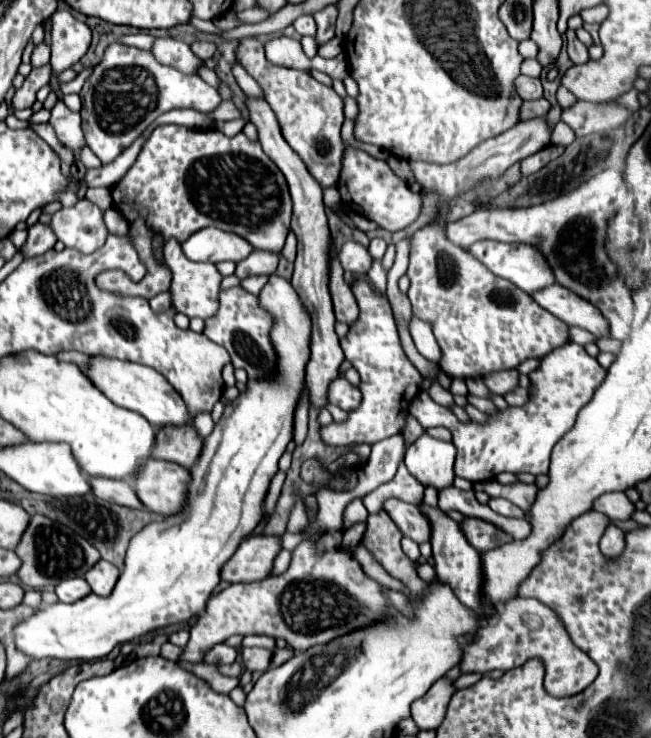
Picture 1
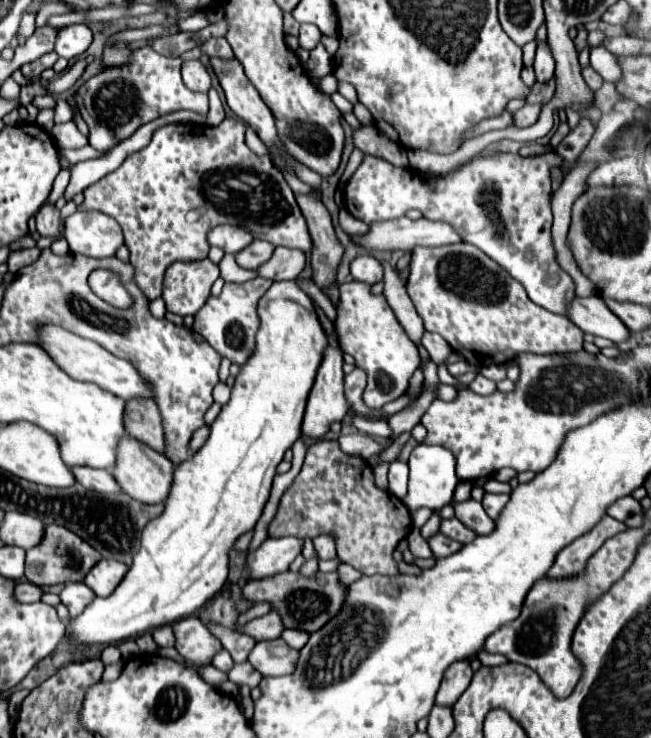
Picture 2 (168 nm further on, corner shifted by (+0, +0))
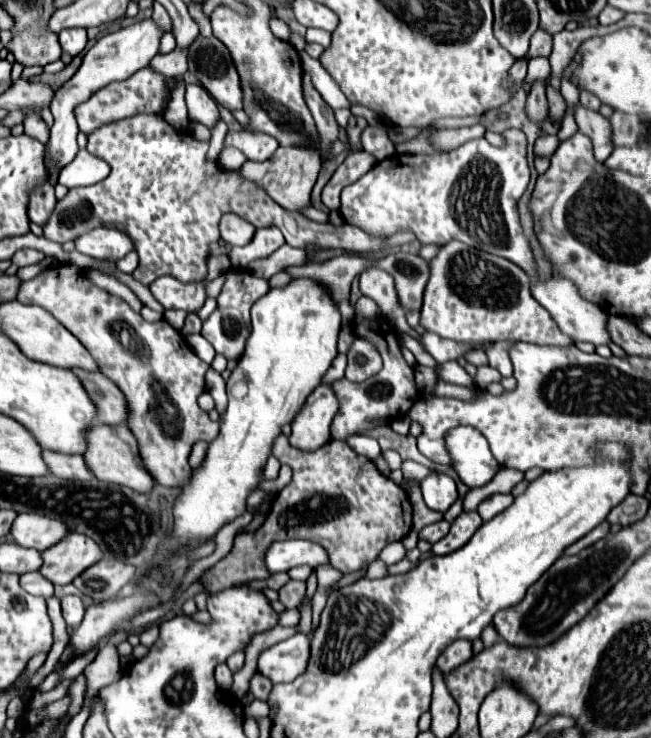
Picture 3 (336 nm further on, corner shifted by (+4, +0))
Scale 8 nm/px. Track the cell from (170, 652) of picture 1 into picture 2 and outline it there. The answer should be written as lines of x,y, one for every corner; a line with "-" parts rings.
221,648
221,650
217,650
217,654
211,658
211,664
213,664
217,670
227,672
227,670
233,666
233,658
231,658
231,654
229,654
225,648

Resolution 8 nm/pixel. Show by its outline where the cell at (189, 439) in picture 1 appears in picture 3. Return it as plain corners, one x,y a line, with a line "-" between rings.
73,370
77,372
81,384
85,384
85,392
89,394
91,402
97,406
97,422
101,424
125,424
127,420
127,406
121,390
101,372
97,374
85,374
85,370

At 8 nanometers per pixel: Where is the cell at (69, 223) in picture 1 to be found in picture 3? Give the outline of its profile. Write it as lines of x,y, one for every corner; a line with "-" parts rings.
95,228
75,240
75,246
79,252
99,258
99,260
111,260
117,262
131,250
135,250
133,240
117,230
117,228

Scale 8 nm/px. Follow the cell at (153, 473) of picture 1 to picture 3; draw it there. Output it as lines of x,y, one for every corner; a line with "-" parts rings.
93,424
87,430
85,438
87,438
87,450
85,450
83,458
85,458
85,464
89,466
89,470
95,478
99,478
103,482
123,484
123,486
129,486
137,492
149,492
153,488
155,482
143,466
143,460
139,456
139,448
137,448
137,440
129,428

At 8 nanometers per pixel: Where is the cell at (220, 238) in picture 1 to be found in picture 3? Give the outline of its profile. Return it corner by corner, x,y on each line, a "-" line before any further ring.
225,214
221,218
221,238
225,242
231,242
233,246
245,246
251,242
255,234
255,226
251,222
245,222
245,218
237,214

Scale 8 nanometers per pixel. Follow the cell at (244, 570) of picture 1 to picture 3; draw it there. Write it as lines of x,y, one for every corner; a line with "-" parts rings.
285,540
275,542
265,554
265,564
269,572
289,572
295,566
307,564
311,568
319,568
329,564
329,556
317,542
305,540

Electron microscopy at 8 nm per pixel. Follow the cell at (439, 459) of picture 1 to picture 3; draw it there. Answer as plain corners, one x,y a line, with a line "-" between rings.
435,472
425,480
421,480
421,492
423,492
425,504
437,512
447,512
449,506
459,498
453,478
441,472

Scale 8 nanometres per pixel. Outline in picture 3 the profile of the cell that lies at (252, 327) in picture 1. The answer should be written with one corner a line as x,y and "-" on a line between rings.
235,268
235,270
227,272
221,294
217,296
217,308
203,322
203,330
201,330
201,336
211,342
211,346
215,348
217,354
223,354
227,360
239,358
243,354
245,342
247,342
247,338
251,334
249,310
267,292
269,292
269,284
267,284
265,278
259,278
259,276
255,276
253,272
249,272
245,268

